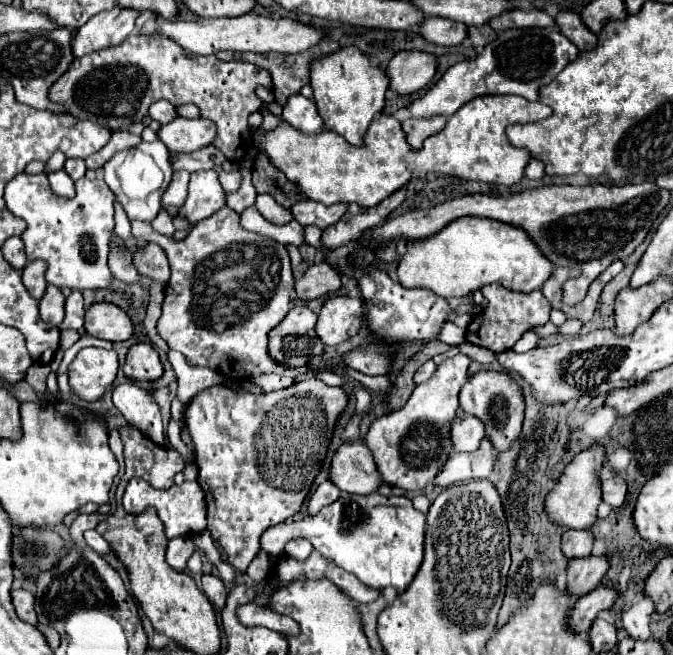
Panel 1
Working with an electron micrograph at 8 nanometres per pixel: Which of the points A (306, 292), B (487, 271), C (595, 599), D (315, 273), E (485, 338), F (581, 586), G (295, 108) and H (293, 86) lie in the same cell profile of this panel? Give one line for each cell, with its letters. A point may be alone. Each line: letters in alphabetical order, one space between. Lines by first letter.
A D
B
C
E
F
G
H

